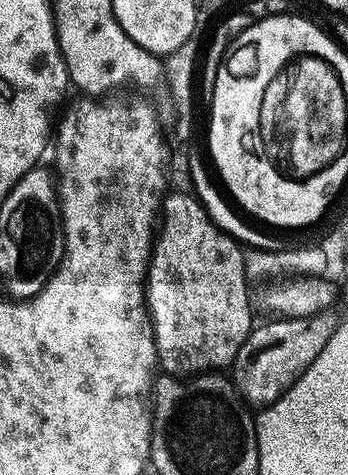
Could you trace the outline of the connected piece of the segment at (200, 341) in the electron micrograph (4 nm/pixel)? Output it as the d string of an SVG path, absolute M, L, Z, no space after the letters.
M174 192L162 200L162 223L148 262L146 303L152 317L152 333L156 336L159 367L167 375L191 378L232 365L242 342L252 333L254 319L248 301L248 280L244 277L245 249L208 217L195 195Z

